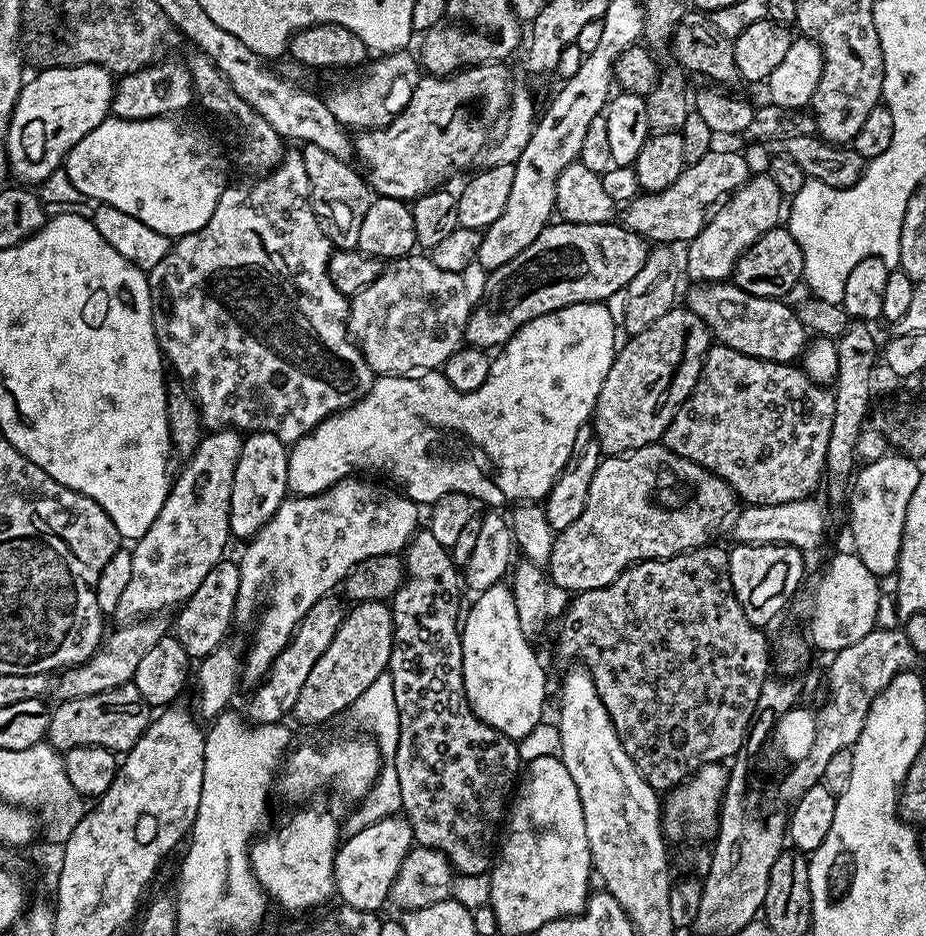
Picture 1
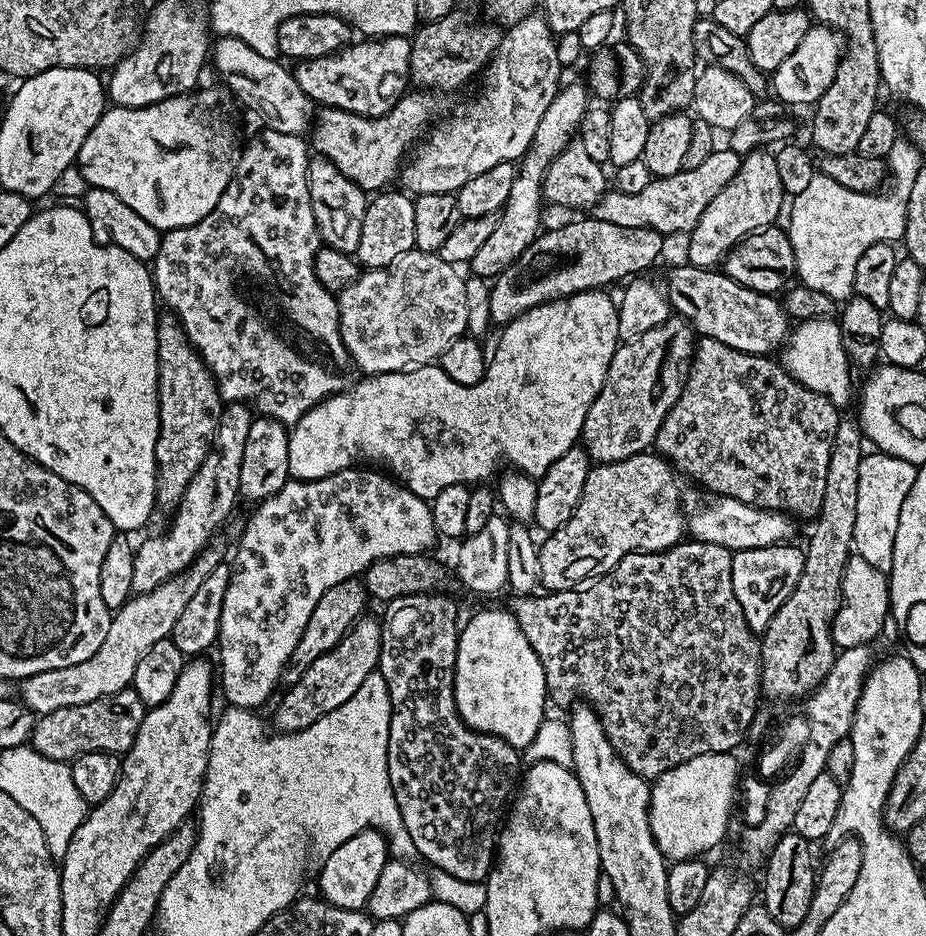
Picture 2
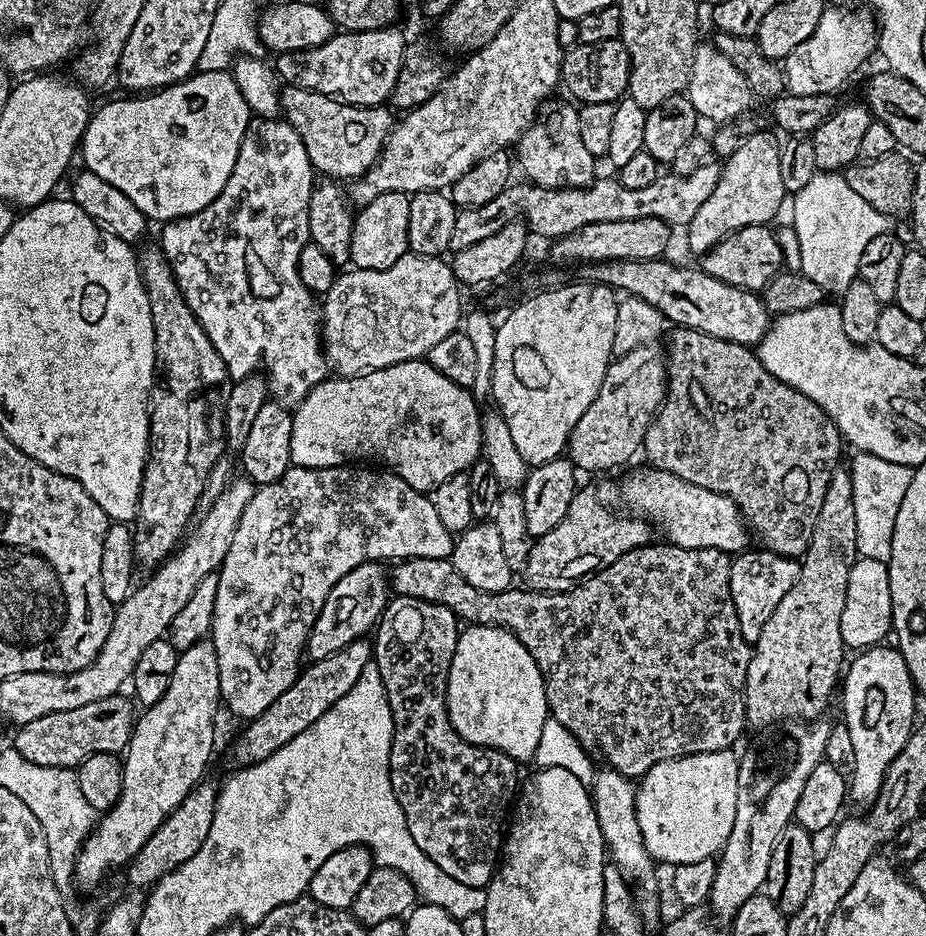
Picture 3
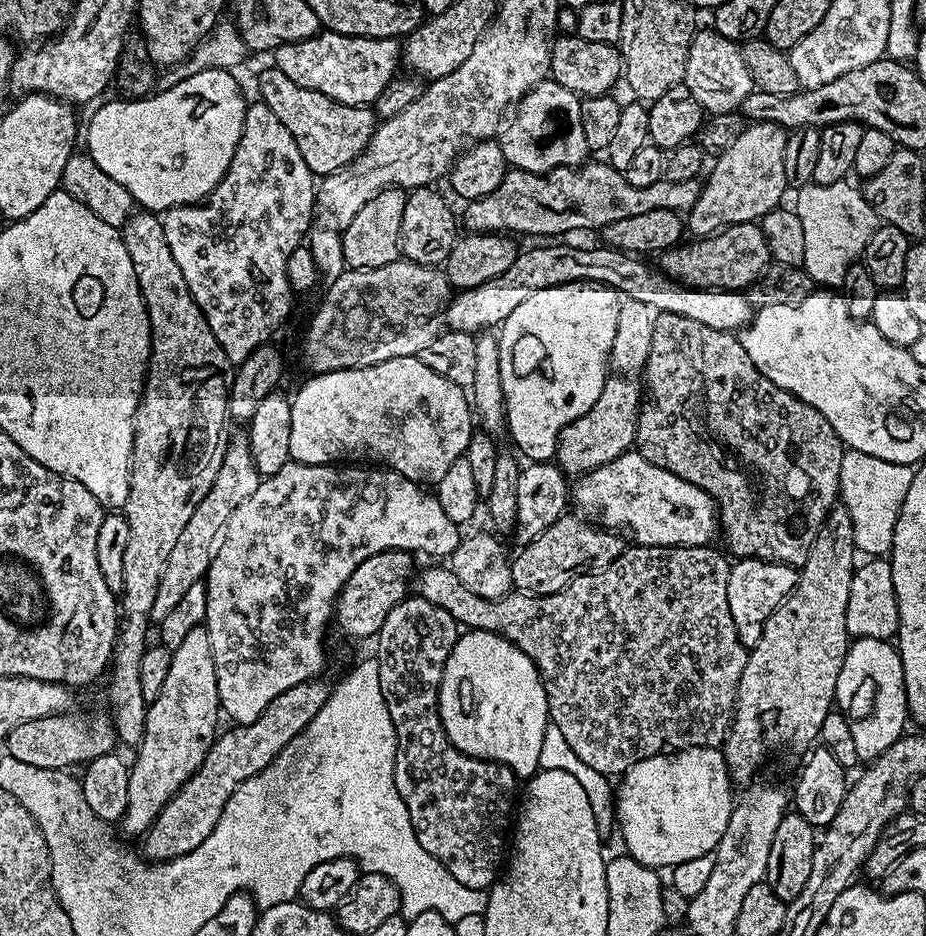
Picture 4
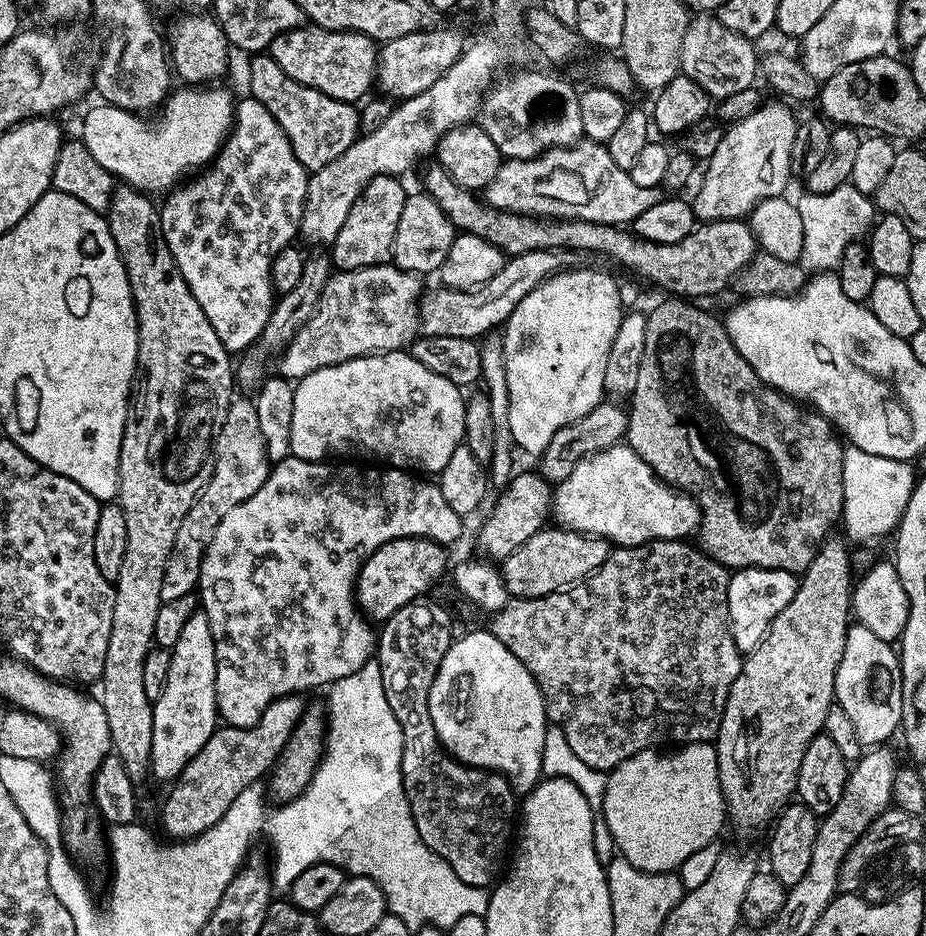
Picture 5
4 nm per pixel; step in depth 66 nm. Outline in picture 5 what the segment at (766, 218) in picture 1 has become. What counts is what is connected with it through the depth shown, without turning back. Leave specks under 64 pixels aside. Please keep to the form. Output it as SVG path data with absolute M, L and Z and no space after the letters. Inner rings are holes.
M764 102L749 117L729 123L717 150L706 161L708 169L700 184L700 193L691 197L690 203L697 221L739 220L764 199L781 195L792 176L790 150L794 146L794 134L798 116L784 102Z

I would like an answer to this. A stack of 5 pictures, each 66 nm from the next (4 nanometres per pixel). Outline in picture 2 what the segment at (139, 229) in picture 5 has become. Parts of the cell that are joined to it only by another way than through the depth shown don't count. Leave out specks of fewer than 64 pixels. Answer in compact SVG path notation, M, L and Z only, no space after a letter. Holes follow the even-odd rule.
M171 314L161 315L156 325L160 363L160 433L156 443L156 507L175 510L180 505L190 478L198 474L202 458L212 445L220 421L222 401L216 379L192 347L184 327Z

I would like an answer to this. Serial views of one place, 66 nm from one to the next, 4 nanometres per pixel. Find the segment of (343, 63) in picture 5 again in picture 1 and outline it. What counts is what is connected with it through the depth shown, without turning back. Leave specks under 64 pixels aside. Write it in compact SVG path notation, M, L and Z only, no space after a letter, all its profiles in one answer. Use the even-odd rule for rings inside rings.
M405 50L381 55L376 58L376 61L373 59L359 73L361 76L353 84L348 84L345 88L336 88L332 93L327 94L326 101L330 112L334 114L338 122L348 130L385 128L390 122L394 122L398 113L406 110L422 78L422 65L419 59L413 53L411 56L410 53L411 51Z

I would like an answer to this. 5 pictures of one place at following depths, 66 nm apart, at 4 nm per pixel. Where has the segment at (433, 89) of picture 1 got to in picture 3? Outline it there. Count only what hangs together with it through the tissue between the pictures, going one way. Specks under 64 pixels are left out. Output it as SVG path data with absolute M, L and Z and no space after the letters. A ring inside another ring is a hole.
M291 86L279 93L279 99L283 119L295 130L298 138L302 138L302 146L306 146L313 169L340 182L355 181L376 165L380 152L388 144L388 133L394 127L393 113L384 106L360 108L357 104L343 104L333 96Z

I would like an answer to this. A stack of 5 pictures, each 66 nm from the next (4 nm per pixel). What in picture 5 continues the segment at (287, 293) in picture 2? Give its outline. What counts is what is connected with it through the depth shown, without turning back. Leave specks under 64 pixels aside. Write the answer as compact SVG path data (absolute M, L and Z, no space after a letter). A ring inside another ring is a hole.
M248 94L245 95L245 100L237 99L235 101L232 130L229 132L227 140L224 141L224 145L221 146L219 154L212 159L211 164L203 169L202 175L196 178L201 178L201 180L193 179L188 182L193 182L193 184L185 183L183 186L173 188L163 197L164 204L159 205L162 234L166 238L166 246L170 246L170 254L174 254L174 262L178 266L182 278L186 278L186 286L190 286L190 294L194 294L198 306L202 306L202 314L206 314L206 318L210 318L210 326L214 326L214 334L218 334L222 346L229 354L237 354L236 352L240 351L243 353L245 350L251 349L270 318L274 303L272 263L283 248L289 247L297 239L302 222L302 210L306 202L306 186L309 175L308 169L302 166L302 162L298 162L298 158L294 158L294 150L290 146L282 126L278 126L274 114L270 114L270 110L266 110L266 106L262 106L262 102L258 102Z

